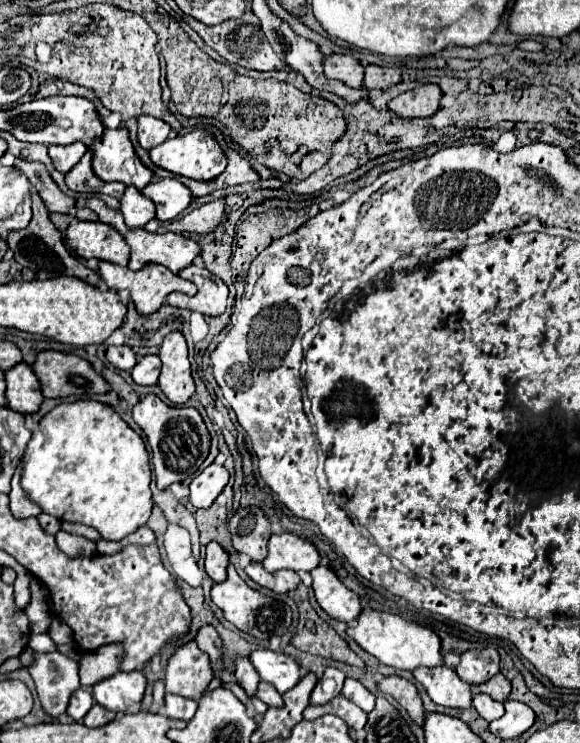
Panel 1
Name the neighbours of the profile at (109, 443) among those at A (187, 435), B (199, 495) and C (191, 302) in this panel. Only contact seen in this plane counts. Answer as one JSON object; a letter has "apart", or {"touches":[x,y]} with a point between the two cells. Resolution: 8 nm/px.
{"A":{"touches":[151,466]},"B":"apart","C":"apart"}

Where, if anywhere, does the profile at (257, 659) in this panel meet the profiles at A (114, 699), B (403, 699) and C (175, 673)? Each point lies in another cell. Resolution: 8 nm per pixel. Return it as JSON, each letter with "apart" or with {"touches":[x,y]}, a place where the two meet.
{"A":"apart","B":"apart","C":"apart"}

